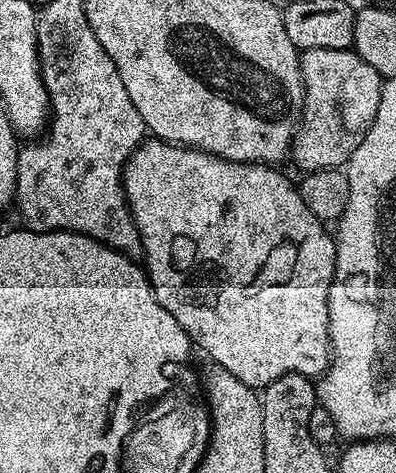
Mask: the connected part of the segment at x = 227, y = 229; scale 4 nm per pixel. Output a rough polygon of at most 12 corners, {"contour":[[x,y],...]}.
{"contour":[[146,139],[155,299],[255,391],[329,367],[334,234],[280,168]]}

